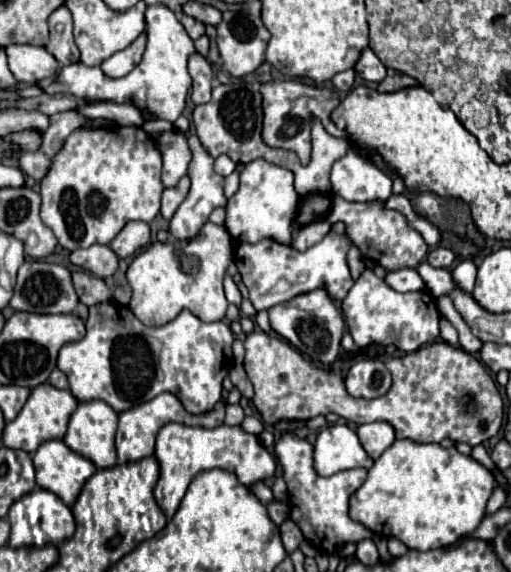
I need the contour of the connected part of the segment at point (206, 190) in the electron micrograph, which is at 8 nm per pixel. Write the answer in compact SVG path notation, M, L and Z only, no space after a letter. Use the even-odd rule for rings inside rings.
M189 135L189 149L193 153L193 159L189 163L191 189L189 189L187 199L175 211L175 215L171 219L171 225L169 225L169 233L175 239L191 239L191 237L195 237L201 231L201 227L207 223L207 217L211 215L211 211L217 209L217 207L223 207L227 203L227 197L223 193L223 177L213 171L213 157L203 149L197 135Z

